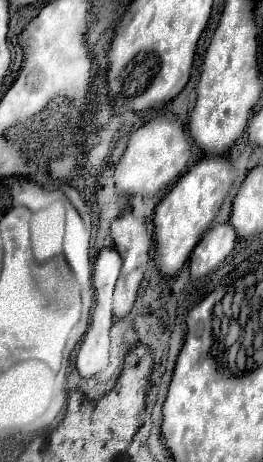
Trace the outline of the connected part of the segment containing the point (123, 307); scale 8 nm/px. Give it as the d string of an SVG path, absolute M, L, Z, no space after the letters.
M126 209L124 213L120 213L110 227L112 239L114 239L114 247L122 257L122 273L118 277L116 289L114 289L114 315L116 317L126 317L132 311L132 305L136 301L136 291L138 285L142 281L142 275L146 271L146 263L148 263L148 251L150 251L150 237L144 225L144 219L138 219L130 209Z

